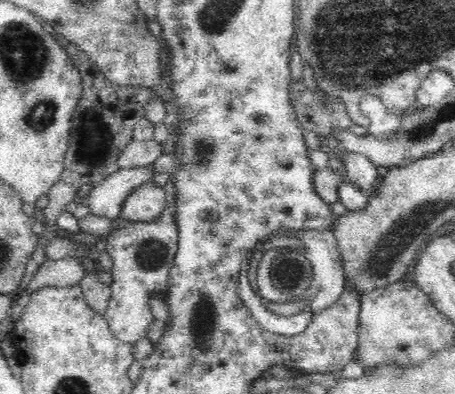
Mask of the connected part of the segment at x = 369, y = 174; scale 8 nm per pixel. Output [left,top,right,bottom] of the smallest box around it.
[331,151,382,198]

